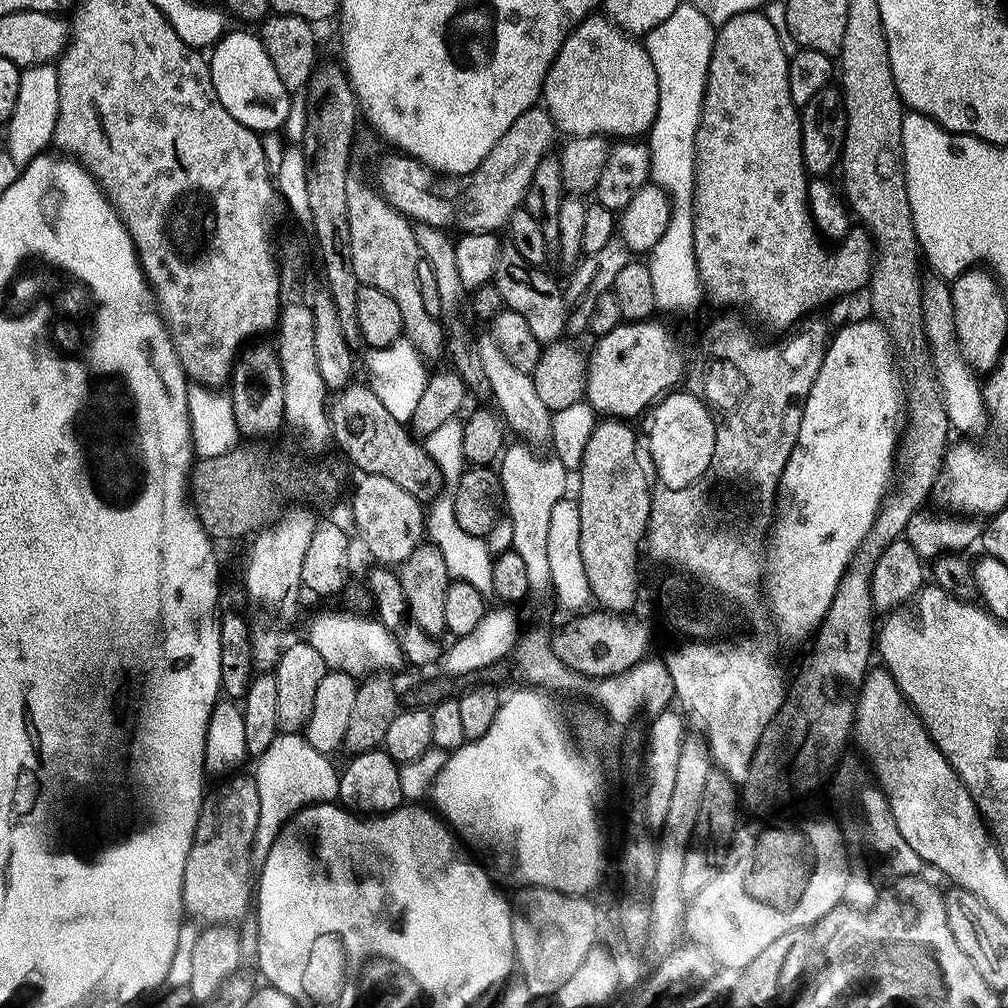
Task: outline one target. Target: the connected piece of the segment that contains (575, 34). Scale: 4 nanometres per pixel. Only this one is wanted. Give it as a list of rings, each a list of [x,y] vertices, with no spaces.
[[[593,14],[587,16],[577,28],[569,32],[564,45],[558,50],[554,62],[544,79],[544,91],[542,93],[543,107],[552,115],[552,121],[556,123],[557,129],[569,137],[574,136],[603,136],[605,138],[640,138],[651,129],[658,104],[658,74],[654,70],[654,62],[650,62],[650,54],[647,47],[637,37],[624,32],[619,26],[613,24],[604,14]]]

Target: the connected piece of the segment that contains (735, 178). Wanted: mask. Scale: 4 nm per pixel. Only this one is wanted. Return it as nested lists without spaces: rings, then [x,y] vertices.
[[[760,10],[734,14],[724,24],[715,29],[716,37],[710,54],[708,77],[704,83],[704,101],[700,111],[700,121],[696,131],[696,189],[693,198],[693,244],[694,258],[697,260],[697,274],[707,299],[717,300],[720,304],[733,304],[736,308],[745,308],[764,328],[773,328],[783,333],[797,327],[815,308],[831,305],[837,298],[847,297],[847,292],[867,289],[868,279],[872,276],[874,249],[872,238],[862,226],[855,226],[840,240],[840,245],[831,252],[820,241],[821,233],[808,210],[808,182],[810,174],[804,169],[802,146],[800,142],[800,113],[798,105],[790,98],[788,81],[789,56],[782,52],[778,42],[778,33],[770,26],[765,13]]]

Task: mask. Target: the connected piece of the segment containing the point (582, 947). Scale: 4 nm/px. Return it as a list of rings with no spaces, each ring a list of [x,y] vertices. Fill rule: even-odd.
[[[528,886],[517,892],[512,904],[514,964],[533,998],[550,998],[578,971],[582,958],[597,943],[596,908],[587,895],[571,896],[553,888]]]

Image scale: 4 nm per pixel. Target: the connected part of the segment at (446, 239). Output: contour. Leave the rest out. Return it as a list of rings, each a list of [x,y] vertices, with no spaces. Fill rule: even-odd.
[[[415,223],[415,241],[418,242],[420,253],[434,271],[435,282],[438,287],[439,313],[438,318],[444,327],[446,337],[446,352],[452,355],[453,369],[463,380],[467,393],[480,402],[491,401],[492,391],[490,382],[487,379],[486,370],[483,369],[482,356],[480,354],[480,341],[478,331],[478,321],[474,314],[471,293],[466,290],[466,286],[459,277],[453,237],[448,236],[448,232],[443,229],[432,227],[426,223]]]

